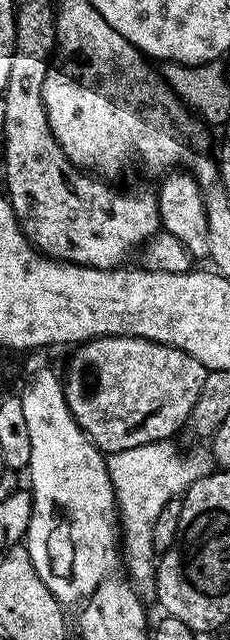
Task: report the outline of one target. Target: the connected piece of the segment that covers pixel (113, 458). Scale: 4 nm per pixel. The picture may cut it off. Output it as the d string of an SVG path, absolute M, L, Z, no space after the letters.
M172 440L156 441L143 447L111 453L105 458L117 496L119 529L123 534L123 565L129 568L128 576L134 582L154 580L153 524L155 519L159 519L159 511L163 511L168 501L180 498L200 477L207 476L214 468L208 448L189 449L184 453L173 444L177 443Z

